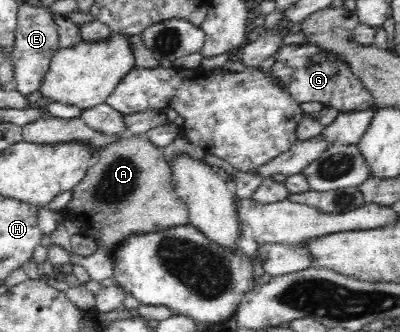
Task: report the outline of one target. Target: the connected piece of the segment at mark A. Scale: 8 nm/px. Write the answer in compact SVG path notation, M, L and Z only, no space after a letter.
M131 134L126 138L109 142L108 145L94 151L93 165L89 167L84 180L76 185L72 191L72 200L66 211L60 211L63 217L74 219L82 227L82 235L86 229L86 237L100 243L110 257L115 255L116 249L131 236L137 234L157 233L164 229L174 228L189 223L188 207L178 198L172 186L172 169L162 154L163 148L152 142L142 140L140 134Z

